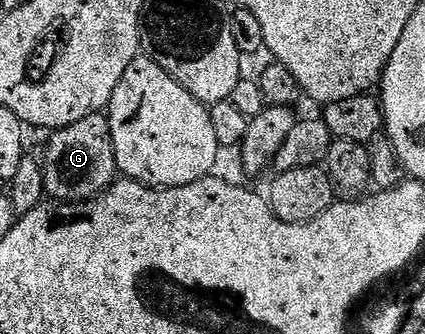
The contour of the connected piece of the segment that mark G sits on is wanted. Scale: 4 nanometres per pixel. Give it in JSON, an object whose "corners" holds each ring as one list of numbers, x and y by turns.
{"corners":[[108,115,88,116,52,133,53,141,45,152,49,165,42,169,44,193,60,203,78,203,100,196,118,177,115,146]]}

